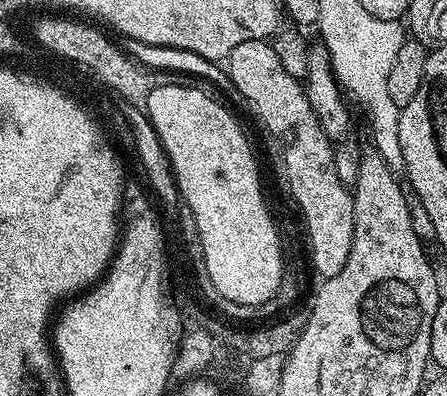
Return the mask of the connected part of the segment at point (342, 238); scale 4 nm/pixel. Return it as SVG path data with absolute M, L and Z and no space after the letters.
M265 39L243 41L232 49L229 59L225 60L228 83L246 98L254 115L262 119L266 131L278 142L282 150L282 167L286 170L286 179L290 182L290 191L302 210L302 219L306 222L304 235L308 240L308 263L318 277L331 279L344 269L348 253L352 249L354 236L354 197L351 188L345 187L337 179L334 164L334 147L330 138L320 129L312 105L308 105L306 88L276 57L273 42Z

